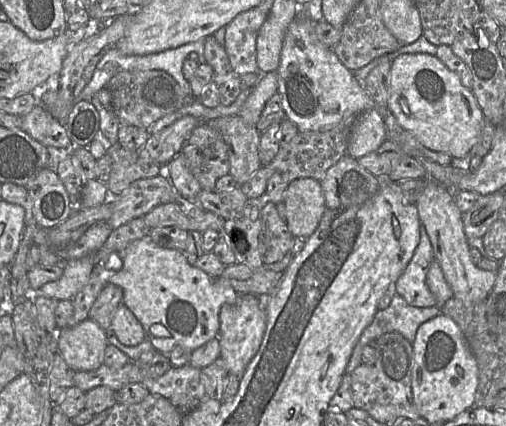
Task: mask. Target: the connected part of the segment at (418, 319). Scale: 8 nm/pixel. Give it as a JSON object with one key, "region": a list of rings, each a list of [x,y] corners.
{"region":[[[396,293],[390,305],[384,310],[378,310],[371,324],[363,331],[354,347],[345,372],[351,375],[352,371],[362,364],[363,347],[377,337],[388,332],[397,332],[412,344],[418,327],[439,314],[441,314],[441,309],[437,306],[414,307]]]}

